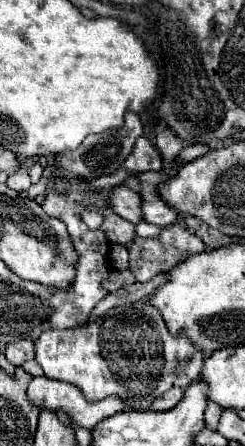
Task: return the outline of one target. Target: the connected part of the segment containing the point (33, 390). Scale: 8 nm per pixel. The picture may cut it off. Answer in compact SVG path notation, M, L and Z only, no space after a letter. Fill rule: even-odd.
M38 376L28 386L28 398L38 408L48 410L64 410L72 416L72 420L82 428L92 428L104 418L114 416L116 412L128 410L122 398L104 398L98 402L86 400L86 396L78 390L78 386L68 382L50 380L46 376Z

